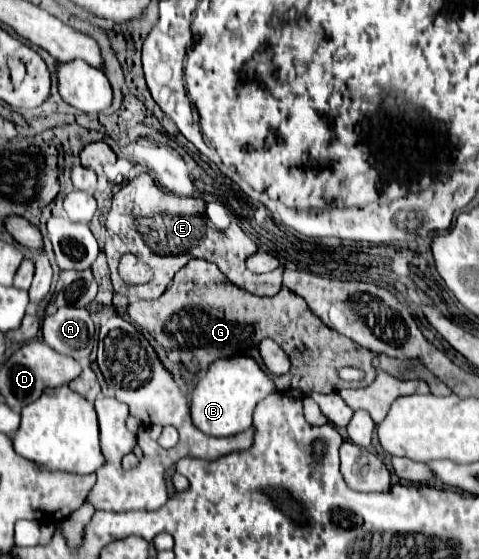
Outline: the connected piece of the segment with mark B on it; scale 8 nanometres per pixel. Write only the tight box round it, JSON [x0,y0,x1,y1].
[191,357,277,437]

